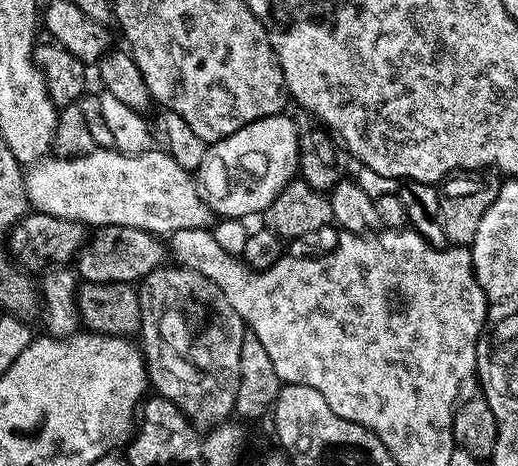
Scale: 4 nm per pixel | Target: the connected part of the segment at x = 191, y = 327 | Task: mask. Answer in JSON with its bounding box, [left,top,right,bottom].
[137,265,248,429]

